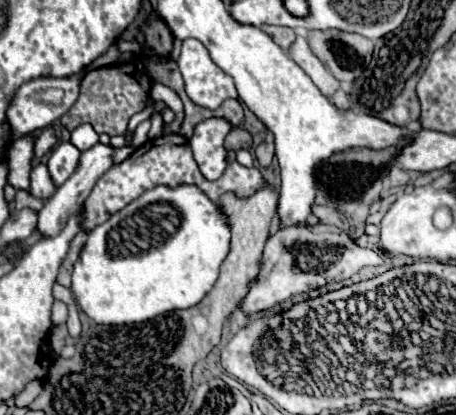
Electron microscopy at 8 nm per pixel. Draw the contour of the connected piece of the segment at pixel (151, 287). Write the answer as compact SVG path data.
M180 185L176 189L156 187L142 193L106 223L90 231L86 245L72 271L72 293L78 307L96 323L128 325L154 319L162 313L198 305L218 279L220 263L228 253L230 229L226 215L198 187Z

